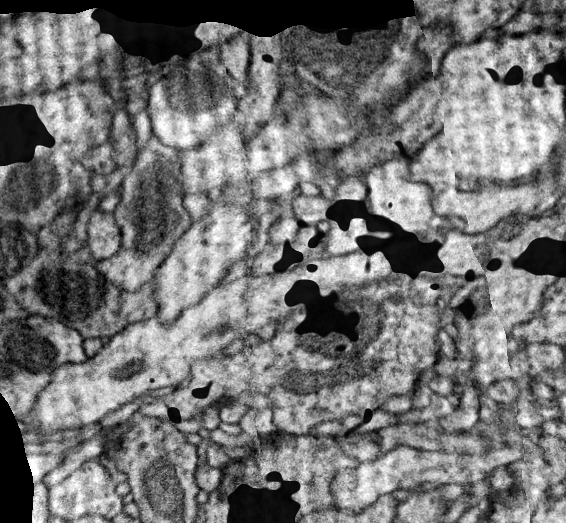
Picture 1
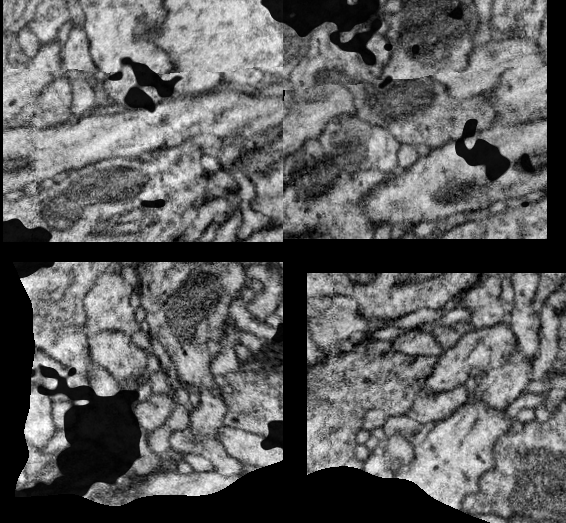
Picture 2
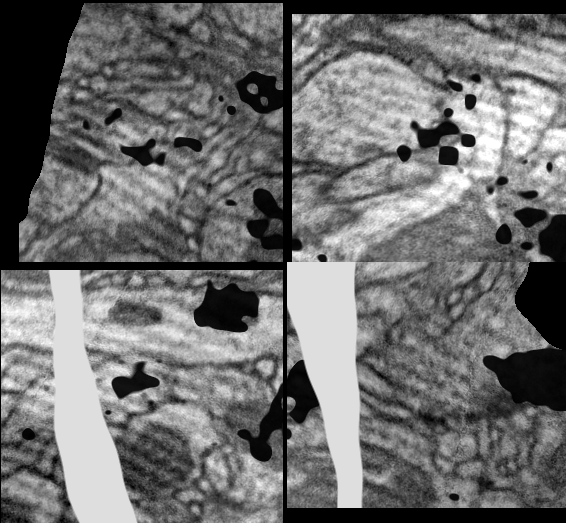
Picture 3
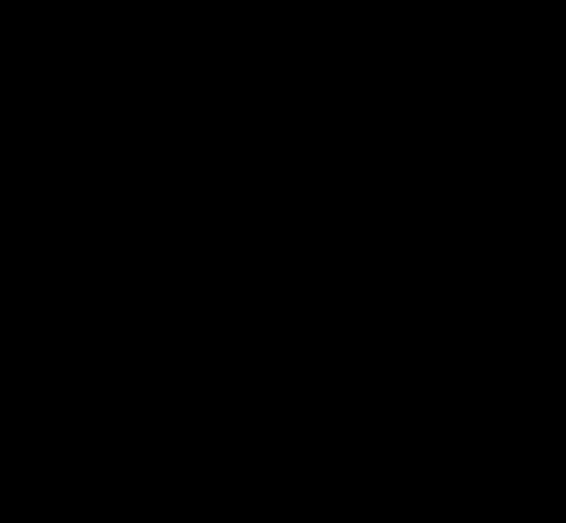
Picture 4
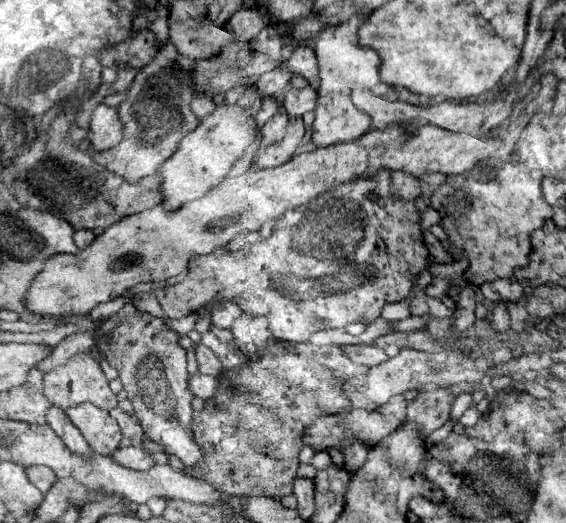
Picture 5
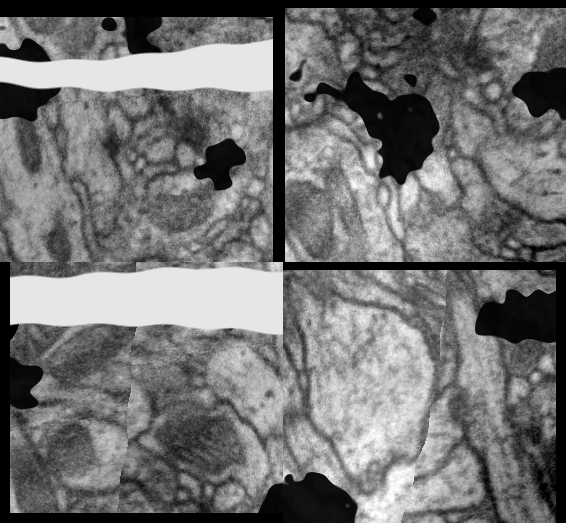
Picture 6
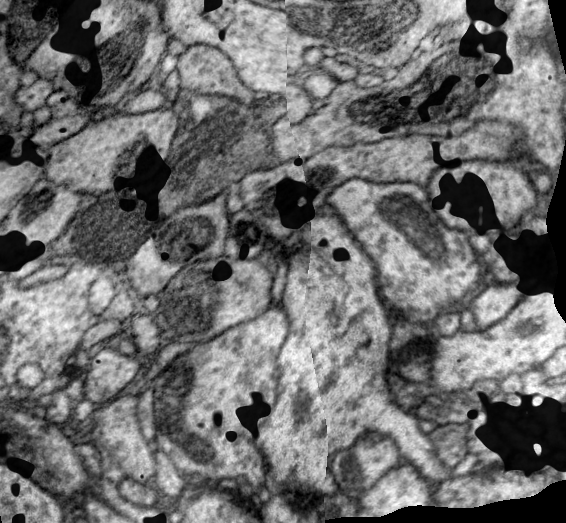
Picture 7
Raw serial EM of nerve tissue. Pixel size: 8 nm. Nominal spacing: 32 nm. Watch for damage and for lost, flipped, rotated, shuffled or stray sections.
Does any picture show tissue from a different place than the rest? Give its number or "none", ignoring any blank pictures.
7

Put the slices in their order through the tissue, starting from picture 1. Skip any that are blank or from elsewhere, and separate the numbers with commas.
1, 5, 6, 3, 2

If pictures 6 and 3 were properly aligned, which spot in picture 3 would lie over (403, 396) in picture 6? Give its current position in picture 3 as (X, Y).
(394, 85)

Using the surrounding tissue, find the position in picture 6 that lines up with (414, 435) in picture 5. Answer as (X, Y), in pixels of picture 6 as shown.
(495, 152)

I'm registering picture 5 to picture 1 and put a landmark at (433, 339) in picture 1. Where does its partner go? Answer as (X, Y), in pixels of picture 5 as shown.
(420, 243)

